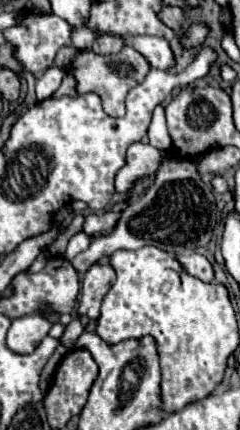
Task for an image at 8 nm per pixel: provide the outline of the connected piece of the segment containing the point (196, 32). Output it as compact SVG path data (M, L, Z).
M191 26L191 28L187 30L187 38L185 38L185 46L187 46L187 48L191 48L191 46L199 46L199 44L203 42L205 34L207 34L205 26Z

